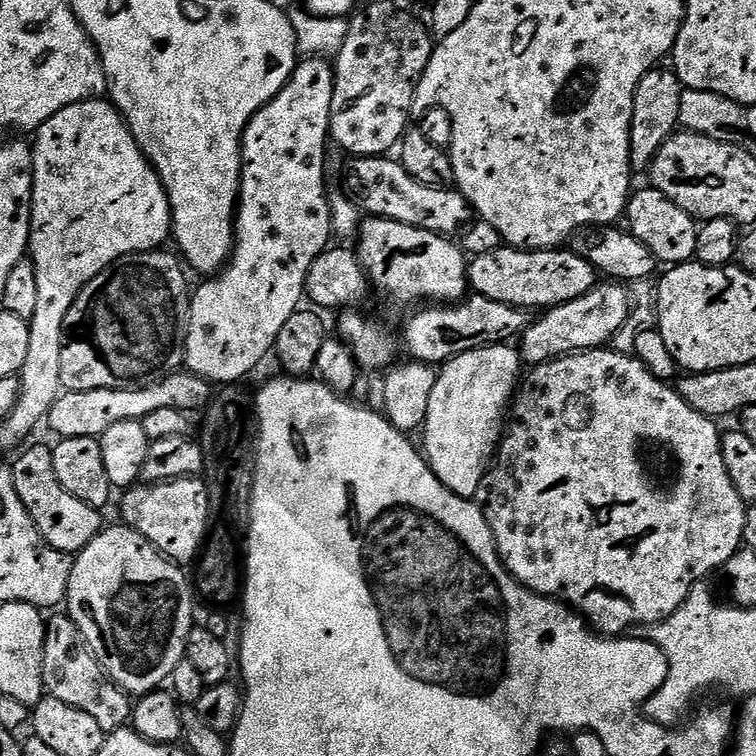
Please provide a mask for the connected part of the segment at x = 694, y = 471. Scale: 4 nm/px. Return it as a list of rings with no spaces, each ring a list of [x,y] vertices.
[[[593,348],[591,352],[574,352],[570,356],[560,356],[557,360],[535,365],[529,372],[532,373],[530,373],[529,376],[527,373],[527,375],[523,377],[522,383],[519,385],[518,391],[511,401],[510,419],[503,429],[502,439],[494,457],[494,463],[489,467],[488,472],[482,478],[480,491],[478,493],[478,500],[483,507],[484,516],[487,518],[490,530],[496,539],[496,549],[500,555],[500,560],[504,564],[504,567],[508,569],[509,574],[515,578],[523,588],[528,588],[531,592],[536,592],[540,596],[551,596],[553,600],[561,601],[567,604],[568,607],[576,609],[601,636],[620,638],[625,634],[631,633],[628,632],[631,628],[640,630],[645,626],[662,623],[666,618],[670,618],[670,614],[674,614],[674,610],[678,610],[678,606],[682,606],[682,602],[686,602],[686,598],[691,594],[692,589],[703,581],[700,580],[703,576],[710,575],[715,568],[717,568],[717,570],[723,569],[724,564],[730,562],[732,555],[744,544],[746,505],[744,499],[738,494],[738,490],[734,490],[734,482],[730,482],[730,474],[726,474],[726,462],[722,462],[722,450],[720,449],[722,432],[721,429],[716,429],[717,421],[703,416],[701,412],[690,407],[689,404],[677,394],[675,387],[673,387],[671,383],[654,378],[654,374],[650,374],[650,370],[646,370],[644,363],[636,359],[635,355],[632,354],[624,355],[613,350]]]

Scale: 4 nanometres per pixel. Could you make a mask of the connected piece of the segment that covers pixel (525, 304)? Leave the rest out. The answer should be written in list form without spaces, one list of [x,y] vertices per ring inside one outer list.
[[[501,246],[488,254],[471,257],[468,283],[475,295],[485,296],[494,302],[506,302],[525,310],[547,310],[585,296],[596,287],[598,273],[590,262],[571,250],[525,250]]]

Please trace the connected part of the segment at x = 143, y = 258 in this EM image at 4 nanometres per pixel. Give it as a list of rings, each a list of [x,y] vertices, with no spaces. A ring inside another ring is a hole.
[[[164,251],[134,252],[131,256],[123,256],[122,259],[114,261],[106,270],[102,270],[102,274],[98,274],[80,291],[74,306],[70,306],[70,310],[66,314],[66,322],[64,323],[60,382],[67,391],[86,390],[89,392],[90,390],[106,390],[107,388],[146,388],[149,384],[155,384],[158,377],[167,373],[169,369],[176,370],[181,367],[182,321],[188,315],[190,287],[188,288],[187,282],[184,281],[185,269],[182,267],[181,257],[176,254],[171,256],[170,253]]]

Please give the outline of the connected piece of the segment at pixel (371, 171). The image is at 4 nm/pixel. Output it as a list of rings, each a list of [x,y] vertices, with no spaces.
[[[391,155],[358,156],[347,162],[348,169],[344,172],[347,199],[361,213],[368,212],[364,214],[369,217],[402,222],[406,226],[449,238],[455,237],[455,232],[463,233],[473,223],[474,213],[469,197],[455,192],[452,186],[435,188],[418,182],[418,178],[410,178],[404,165]]]

